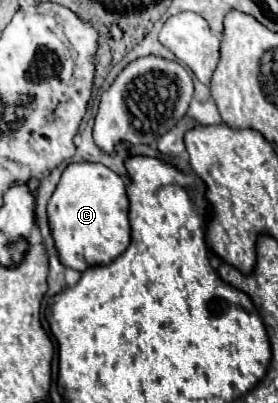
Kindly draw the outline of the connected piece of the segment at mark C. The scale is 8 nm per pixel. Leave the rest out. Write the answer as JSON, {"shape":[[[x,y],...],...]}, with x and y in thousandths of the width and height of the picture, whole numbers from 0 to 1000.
{"shape":[[[248,404],[219,434],[219,449],[191,489],[169,504],[183,583],[198,593],[198,613],[227,658],[270,672],[306,672],[342,658],[385,658],[414,638],[428,638],[464,613],[464,593],[471,593],[457,529],[464,529],[464,494],[450,479],[450,454],[421,429],[406,429],[399,419],[356,404]]]}

